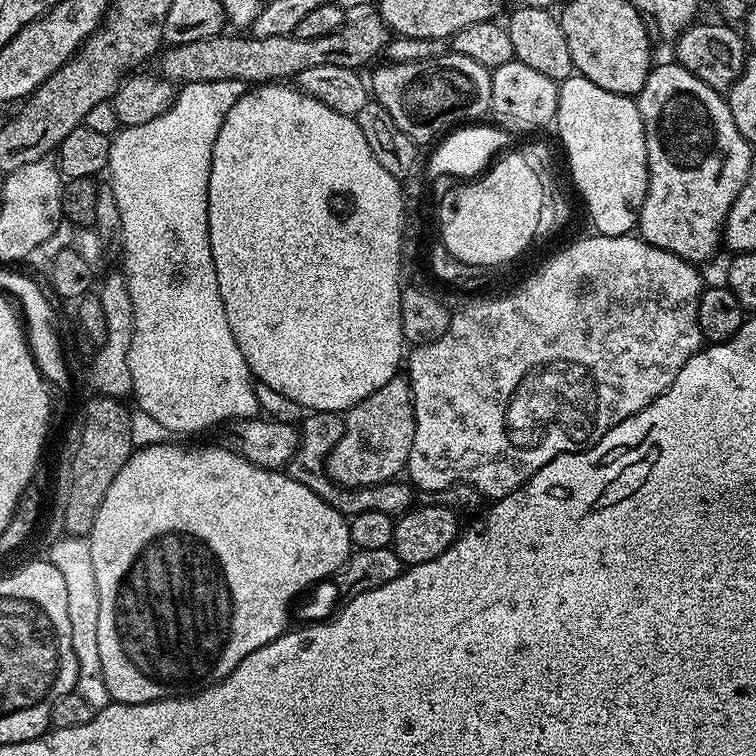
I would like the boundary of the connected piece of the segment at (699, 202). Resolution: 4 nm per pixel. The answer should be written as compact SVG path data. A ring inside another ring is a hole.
M669 62L669 64L657 63L653 67L646 78L646 86L640 91L638 103L640 105L640 113L644 119L646 154L648 155L648 189L646 190L646 198L642 202L642 210L640 211L638 235L640 239L654 245L655 248L672 252L674 255L681 256L689 262L708 260L715 254L716 247L721 247L724 224L728 220L730 206L734 206L734 198L738 198L738 194L750 174L750 166L754 163L754 156L752 156L752 152L754 152L753 145L748 144L746 138L742 138L742 134L738 134L738 126L734 126L734 118L730 114L730 106L727 99L721 93L714 91L710 86L706 86L706 82L702 82L690 70L686 70L682 65L675 62Z

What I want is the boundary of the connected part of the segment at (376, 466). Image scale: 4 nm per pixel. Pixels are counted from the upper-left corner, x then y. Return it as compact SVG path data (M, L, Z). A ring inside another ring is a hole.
M398 374L386 386L374 390L344 416L342 438L328 453L328 477L342 488L373 488L397 479L408 467L408 455L414 442L416 415L414 398L407 375Z

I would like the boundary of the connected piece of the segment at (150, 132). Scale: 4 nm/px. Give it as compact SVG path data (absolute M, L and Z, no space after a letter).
M223 80L222 82L194 82L183 85L176 93L176 100L158 118L150 118L150 122L142 122L142 126L121 127L111 137L110 158L107 175L112 175L110 187L114 194L114 202L118 202L118 214L122 214L122 249L124 248L124 266L122 273L129 288L130 301L133 303L134 338L130 342L128 361L130 362L130 378L132 379L132 396L136 404L156 424L161 424L168 432L204 432L215 424L227 425L234 420L251 420L260 412L260 403L256 397L256 384L252 371L246 366L246 358L242 358L242 350L238 350L238 342L234 342L234 334L230 334L230 322L226 322L226 306L222 306L222 294L218 290L218 274L214 270L214 254L210 250L210 230L208 229L208 183L212 169L212 151L214 138L218 138L218 130L222 130L222 122L226 122L226 114L230 114L230 106L242 98L246 86L240 80Z

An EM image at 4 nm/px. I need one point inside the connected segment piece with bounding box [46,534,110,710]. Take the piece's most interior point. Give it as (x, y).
(71, 555)

